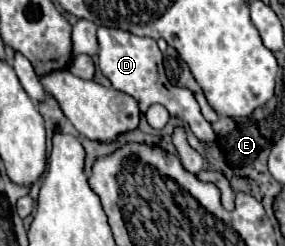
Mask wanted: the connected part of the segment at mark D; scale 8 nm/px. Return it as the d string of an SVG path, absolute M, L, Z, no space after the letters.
M99 27L97 31L97 39L99 39L99 69L101 73L111 81L113 89L131 95L137 103L139 103L139 111L145 115L145 111L149 109L149 105L153 103L161 103L163 107L167 107L167 111L181 119L183 123L187 123L187 127L195 133L195 137L207 145L217 141L217 133L213 131L211 123L201 115L199 103L195 101L193 93L187 89L179 89L173 87L167 81L165 69L163 69L163 55L157 47L157 43L149 37L137 37L131 35L127 31L119 31L119 29L109 29L109 27Z

